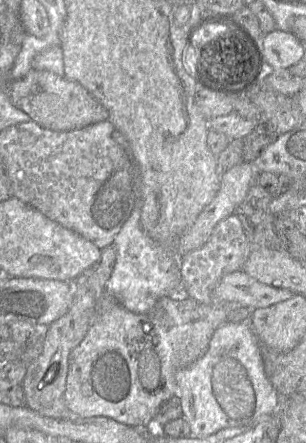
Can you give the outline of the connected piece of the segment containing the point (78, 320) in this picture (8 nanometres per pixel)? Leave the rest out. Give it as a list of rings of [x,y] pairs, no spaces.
[[[94,267],[81,273],[73,282],[74,299],[69,310],[45,328],[42,353],[27,364],[22,382],[25,405],[39,414],[55,419],[71,419],[64,393],[69,372],[69,356],[83,340],[96,313],[96,303],[102,294],[102,287],[94,273]]]

